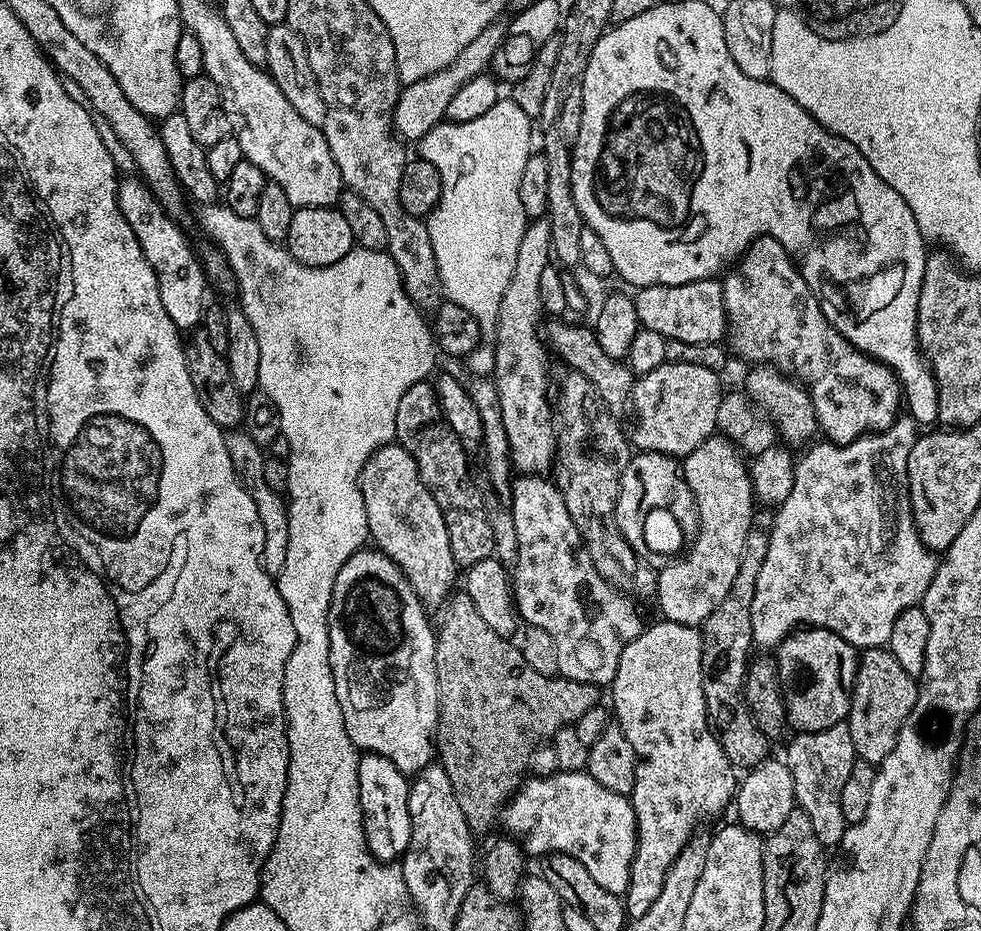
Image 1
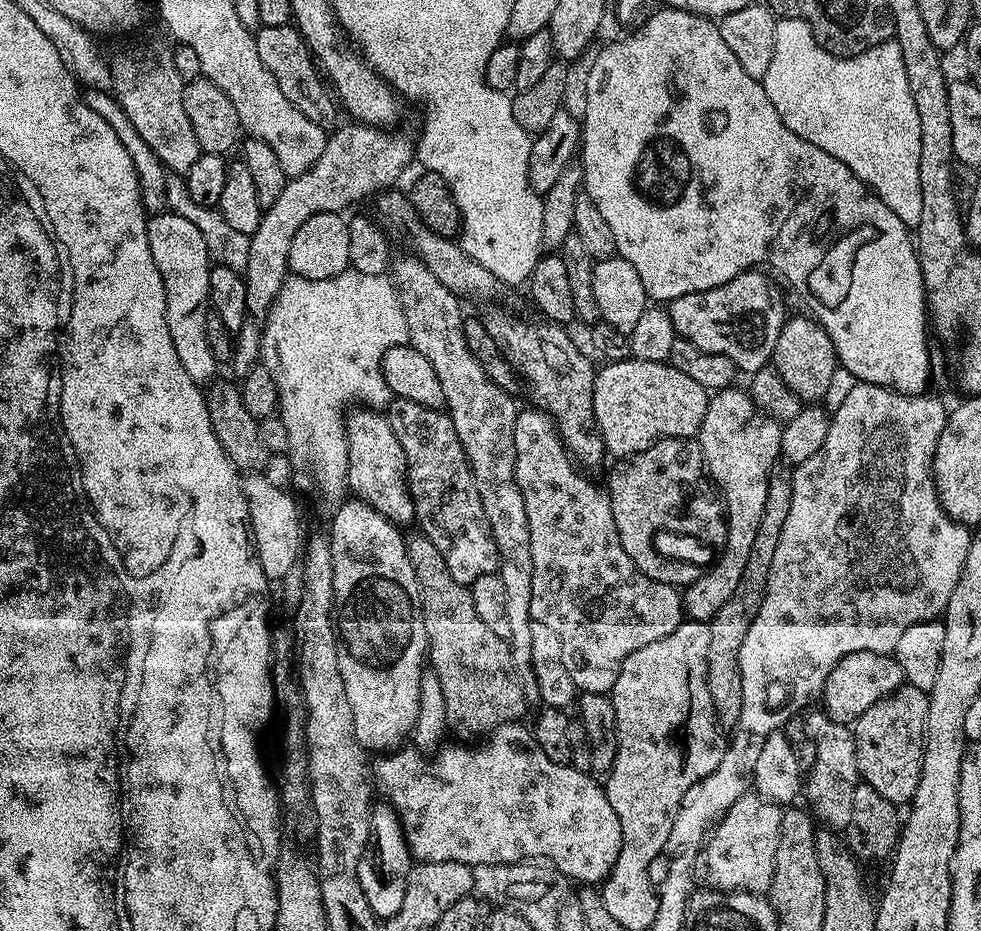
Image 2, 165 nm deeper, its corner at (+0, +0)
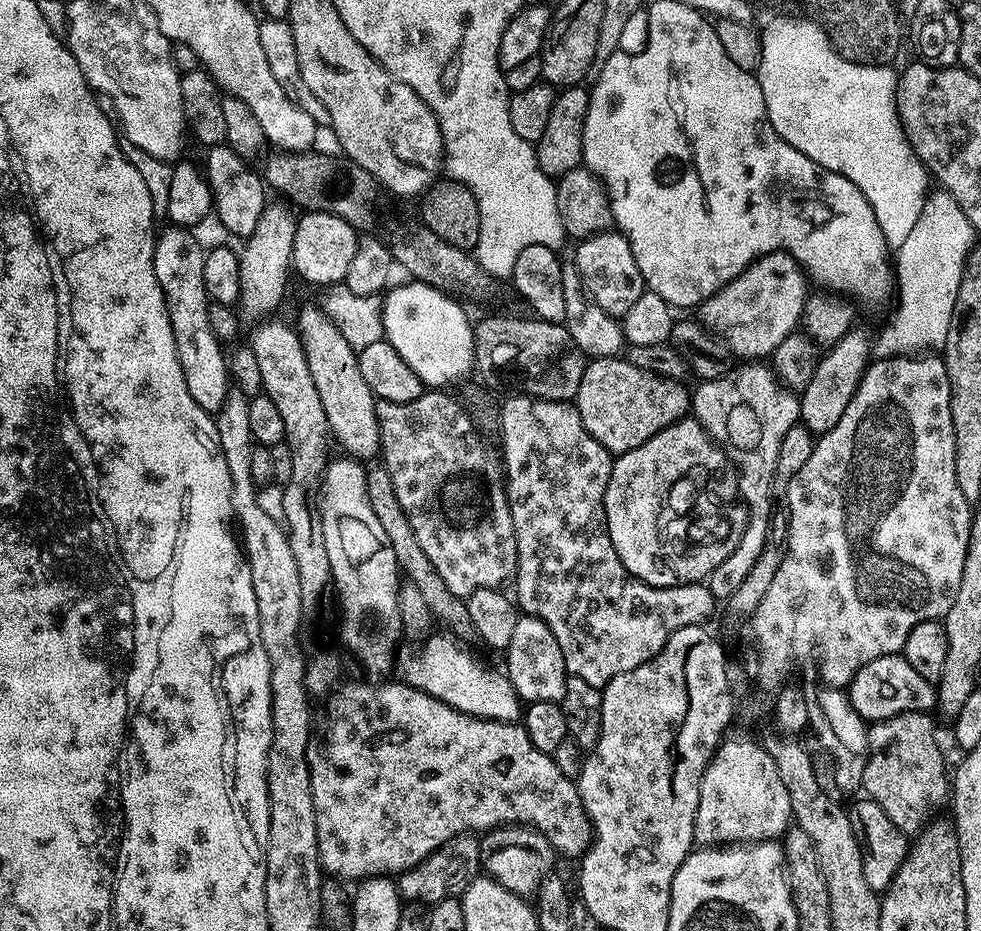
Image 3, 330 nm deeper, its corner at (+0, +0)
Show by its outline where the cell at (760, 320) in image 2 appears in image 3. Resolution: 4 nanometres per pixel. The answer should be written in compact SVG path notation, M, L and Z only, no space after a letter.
M781 250L758 258L741 276L699 305L698 312L704 327L727 344L733 357L756 362L771 357L778 342L797 331L809 291L810 280L799 261L790 252Z

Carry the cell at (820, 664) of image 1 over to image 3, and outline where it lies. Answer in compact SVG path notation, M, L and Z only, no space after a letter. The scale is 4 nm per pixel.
M903 654L879 656L874 658L858 674L854 674L851 684L846 689L848 700L858 710L858 714L866 722L889 720L904 713L931 713L937 707L936 688L933 681L922 678L910 662L906 662Z

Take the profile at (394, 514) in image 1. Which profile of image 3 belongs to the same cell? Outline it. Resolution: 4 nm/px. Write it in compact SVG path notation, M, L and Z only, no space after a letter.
M308 304L294 319L294 327L300 334L300 341L306 354L306 366L310 366L310 378L314 378L314 386L318 390L318 398L322 398L322 410L326 410L328 431L345 448L352 458L375 457L380 451L380 435L378 434L378 418L376 417L376 397L372 395L370 386L366 386L366 378L362 378L362 370L358 370L358 352L342 338L342 330L334 326L323 307Z

